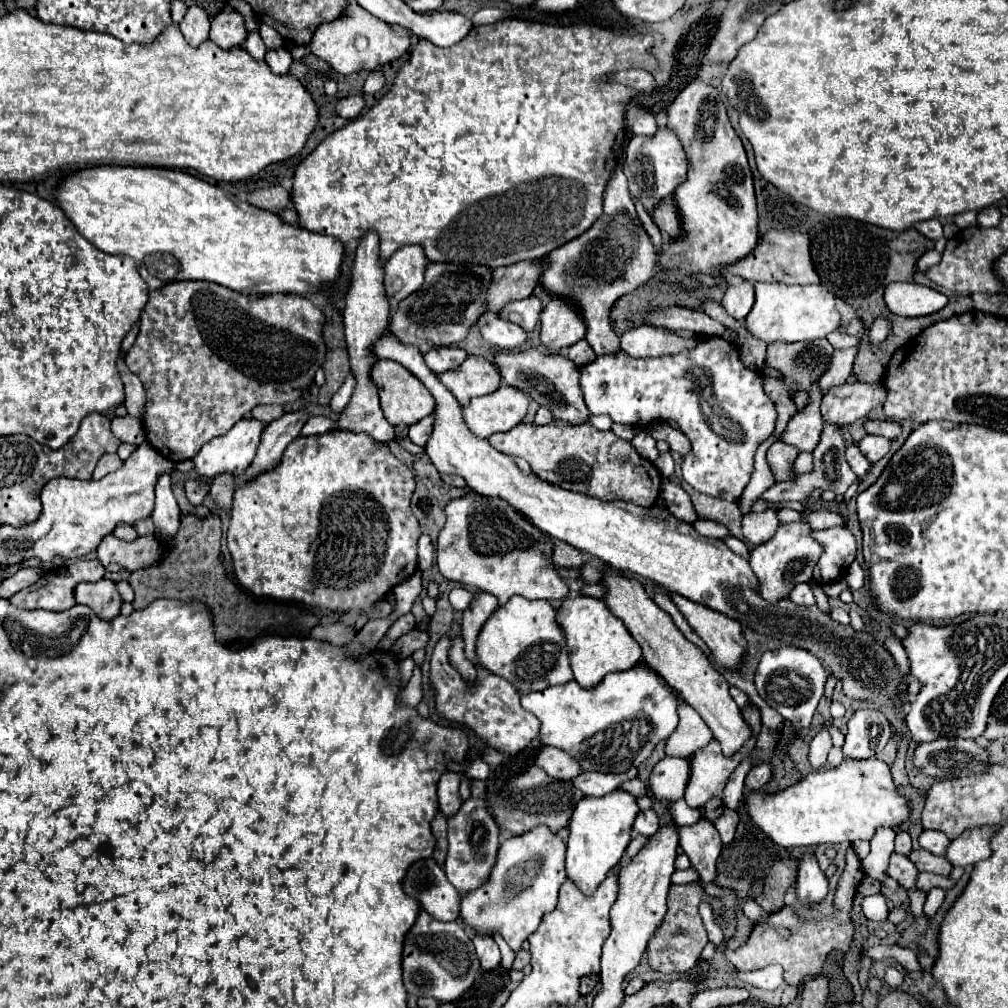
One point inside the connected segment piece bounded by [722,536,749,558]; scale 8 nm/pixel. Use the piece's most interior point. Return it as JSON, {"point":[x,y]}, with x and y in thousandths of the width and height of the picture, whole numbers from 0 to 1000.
{"point":[728,540]}

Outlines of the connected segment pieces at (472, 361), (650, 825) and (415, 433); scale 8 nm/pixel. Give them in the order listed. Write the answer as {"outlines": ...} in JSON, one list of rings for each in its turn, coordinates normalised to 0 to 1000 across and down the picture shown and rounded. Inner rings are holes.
{"outlines":[[[[464,353],[456,367],[446,367],[435,375],[458,403],[464,403],[468,395],[488,391],[496,385],[494,367],[488,359],[476,353]]],[[[639,804],[639,806],[633,808],[631,819],[629,819],[631,825],[635,825],[639,829],[647,829],[647,827],[653,825],[653,821],[655,821],[655,813],[653,813],[649,804]]],[[[423,413],[423,415],[419,415],[417,419],[409,421],[409,423],[405,425],[405,435],[407,435],[411,440],[421,442],[423,437],[425,437],[425,433],[427,433],[427,429],[429,429],[429,419],[431,419],[431,415],[429,415],[429,413]]]]}

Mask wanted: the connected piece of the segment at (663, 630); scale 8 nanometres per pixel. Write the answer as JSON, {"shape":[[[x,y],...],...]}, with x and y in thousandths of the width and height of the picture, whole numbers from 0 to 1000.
{"shape":[[[607,563],[599,573],[599,579],[603,581],[603,591],[599,597],[613,613],[617,613],[629,635],[635,639],[637,655],[647,661],[647,665],[651,665],[657,673],[661,673],[663,679],[671,683],[679,690],[679,694],[694,708],[694,712],[706,724],[708,732],[716,738],[720,750],[726,750],[726,746],[734,744],[734,740],[744,732],[744,722],[740,720],[732,698],[722,687],[724,681],[712,667],[704,663],[702,653],[687,637],[683,637],[669,621],[667,613],[641,591],[633,575],[623,573]]]}

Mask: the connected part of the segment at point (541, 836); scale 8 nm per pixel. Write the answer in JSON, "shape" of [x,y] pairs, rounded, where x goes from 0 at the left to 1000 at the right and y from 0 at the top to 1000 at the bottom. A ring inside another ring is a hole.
{"shape":[[[532,819],[518,829],[498,835],[492,863],[488,863],[488,875],[472,887],[458,889],[456,911],[460,911],[470,925],[496,925],[508,942],[516,942],[518,935],[534,921],[538,909],[552,901],[554,883],[562,873],[560,851],[562,837],[554,827],[544,823],[544,819]]]}

